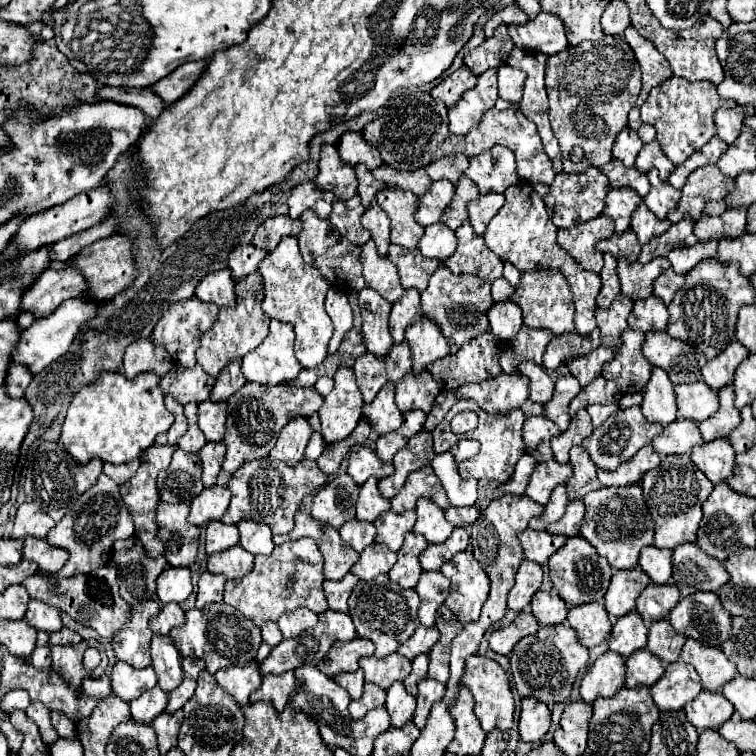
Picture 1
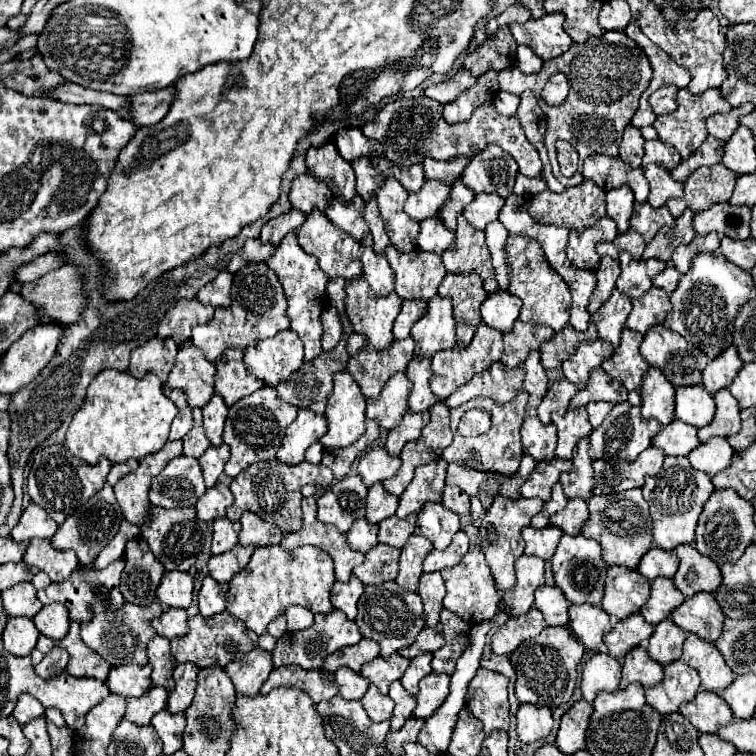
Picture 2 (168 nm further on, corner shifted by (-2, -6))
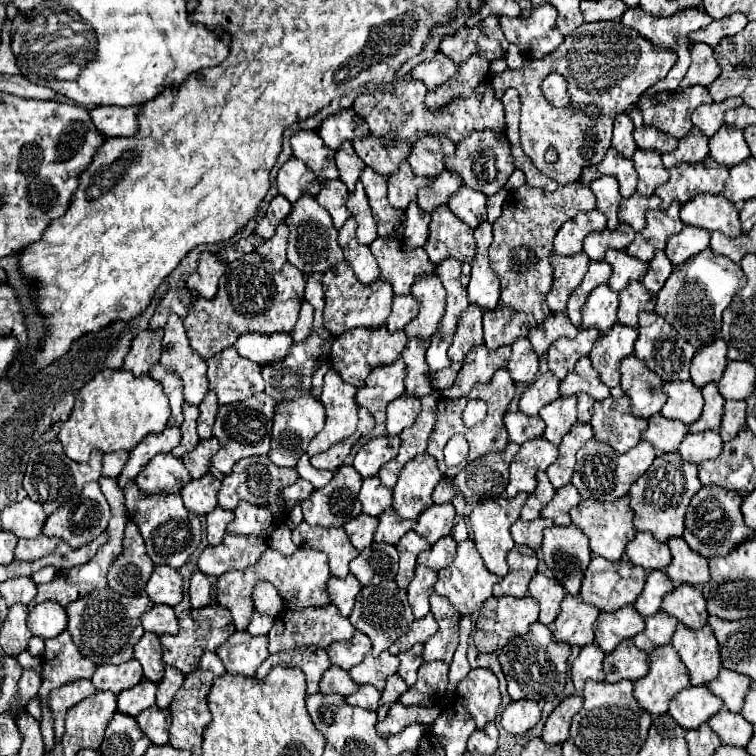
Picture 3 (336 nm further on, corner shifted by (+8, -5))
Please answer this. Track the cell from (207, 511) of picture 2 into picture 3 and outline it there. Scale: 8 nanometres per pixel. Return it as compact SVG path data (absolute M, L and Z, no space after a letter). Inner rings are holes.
M206 473L204 477L192 479L188 485L184 485L184 489L180 489L180 495L192 513L206 515L218 505L218 491L220 481L212 473Z

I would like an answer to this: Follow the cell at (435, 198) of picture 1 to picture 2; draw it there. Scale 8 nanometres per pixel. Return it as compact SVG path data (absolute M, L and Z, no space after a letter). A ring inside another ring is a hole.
M426 180L420 192L408 196L404 212L412 220L418 220L418 222L424 220L424 218L432 218L444 206L444 202L446 202L448 196L450 196L450 186L446 186L442 182L430 182L430 180Z

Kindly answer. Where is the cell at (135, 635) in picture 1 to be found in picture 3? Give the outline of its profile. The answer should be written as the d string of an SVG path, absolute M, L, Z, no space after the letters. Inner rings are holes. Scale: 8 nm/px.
M108 587L94 589L90 595L84 595L66 607L68 633L72 635L72 641L76 643L80 653L84 657L88 657L90 661L94 661L96 665L130 661L132 647L144 635L144 629L140 625L140 617L142 617L142 613L152 609L152 605L154 603L146 595L124 597Z

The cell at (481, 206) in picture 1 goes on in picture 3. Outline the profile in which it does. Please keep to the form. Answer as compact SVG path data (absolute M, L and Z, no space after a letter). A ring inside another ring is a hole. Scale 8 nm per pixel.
M462 185L450 199L448 199L450 211L460 217L470 227L480 225L486 219L486 195L474 189L468 189Z

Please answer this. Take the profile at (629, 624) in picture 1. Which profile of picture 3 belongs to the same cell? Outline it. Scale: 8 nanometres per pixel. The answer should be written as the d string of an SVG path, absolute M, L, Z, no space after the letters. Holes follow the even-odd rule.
M628 605L616 613L600 613L594 633L596 643L608 655L620 641L632 639L642 631L644 631L644 617L640 617L634 605Z

